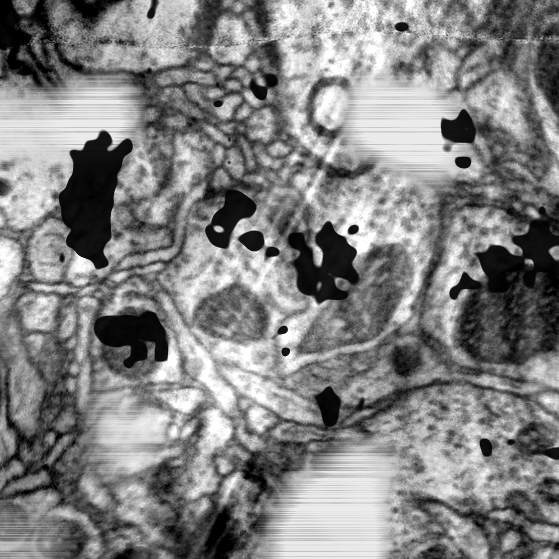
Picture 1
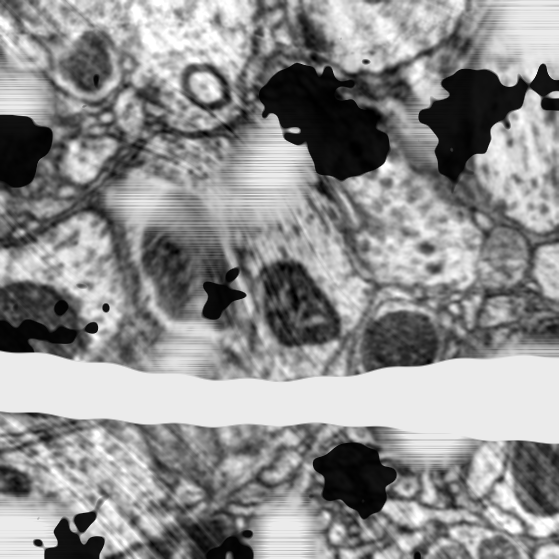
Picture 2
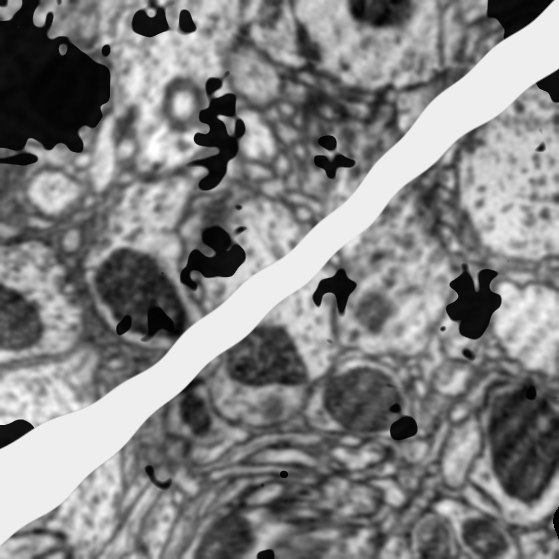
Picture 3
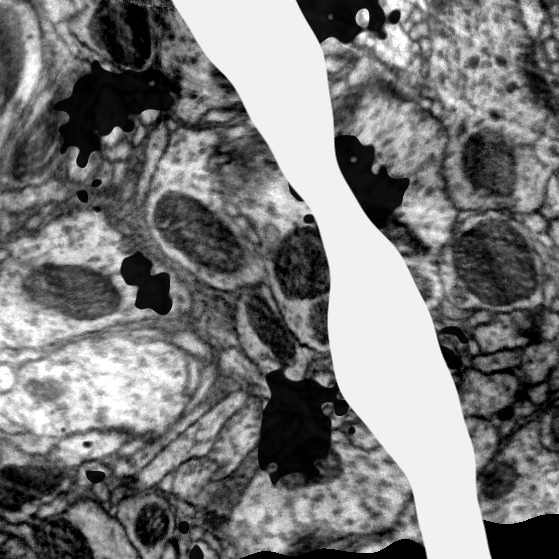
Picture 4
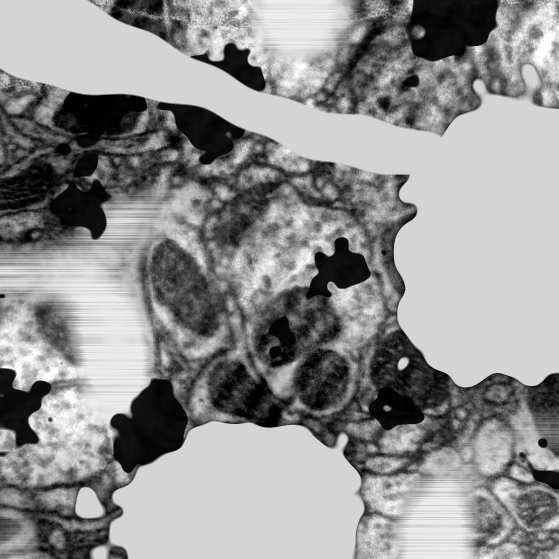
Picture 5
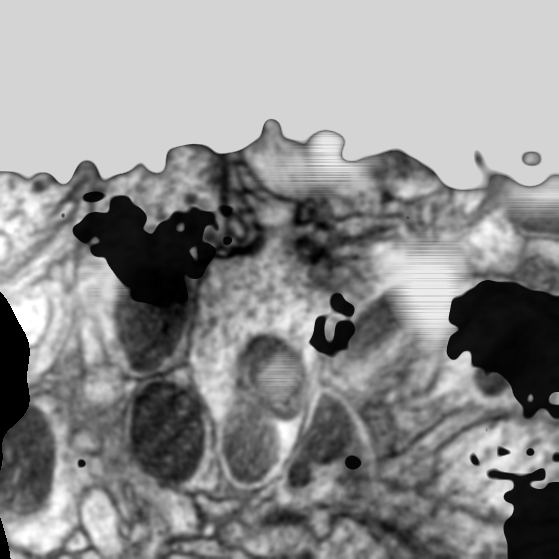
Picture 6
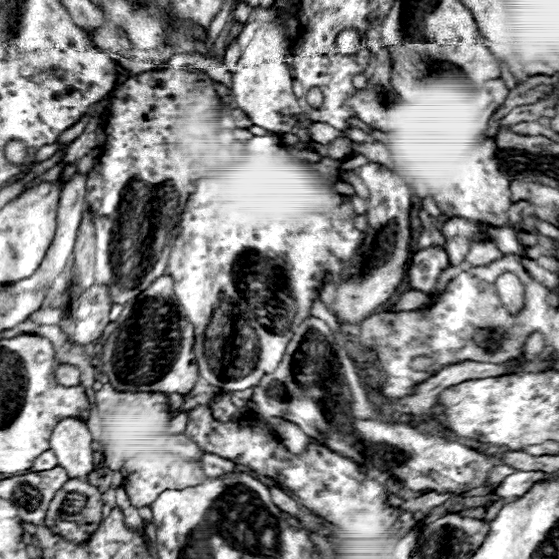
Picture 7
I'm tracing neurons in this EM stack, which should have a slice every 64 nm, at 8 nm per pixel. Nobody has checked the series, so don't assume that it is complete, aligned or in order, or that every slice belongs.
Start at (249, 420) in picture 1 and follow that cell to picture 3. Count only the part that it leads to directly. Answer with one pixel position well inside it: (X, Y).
(187, 414)

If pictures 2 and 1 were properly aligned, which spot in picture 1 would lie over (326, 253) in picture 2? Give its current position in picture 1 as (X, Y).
(204, 253)

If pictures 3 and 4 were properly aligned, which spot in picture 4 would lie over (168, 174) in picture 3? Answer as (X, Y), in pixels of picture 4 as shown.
(207, 129)

